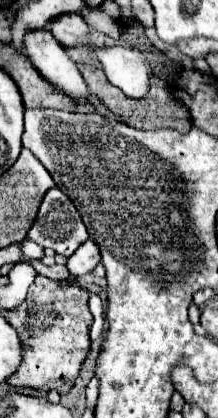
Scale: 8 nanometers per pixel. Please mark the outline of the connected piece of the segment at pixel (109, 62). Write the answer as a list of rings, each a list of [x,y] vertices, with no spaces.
[[[102,46],[92,54],[100,64],[110,84],[118,86],[130,98],[146,96],[150,88],[150,72],[140,52],[126,46]]]

